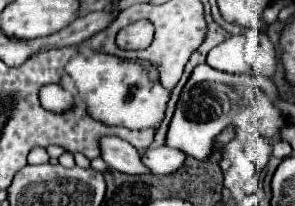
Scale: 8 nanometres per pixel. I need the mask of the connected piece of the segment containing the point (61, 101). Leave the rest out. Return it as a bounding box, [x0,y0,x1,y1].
[41,84,73,112]

